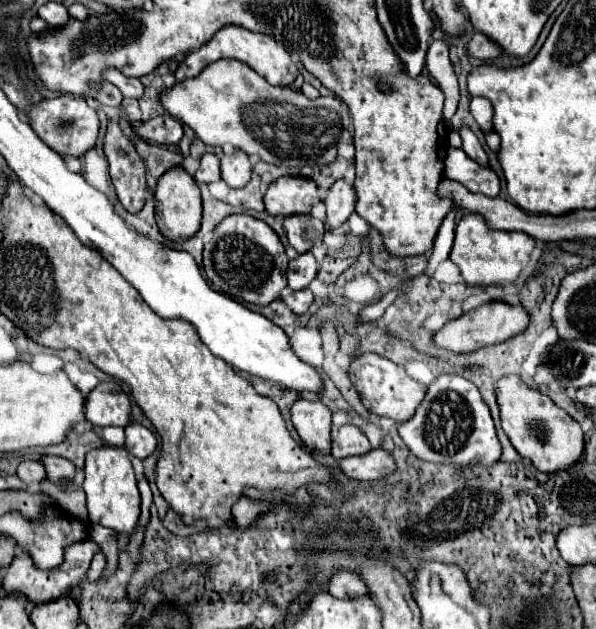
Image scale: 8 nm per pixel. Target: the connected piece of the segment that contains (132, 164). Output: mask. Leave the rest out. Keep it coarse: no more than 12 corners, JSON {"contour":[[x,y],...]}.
{"contour":[[117,121],[107,125],[103,151],[119,201],[139,213],[147,169]]}

